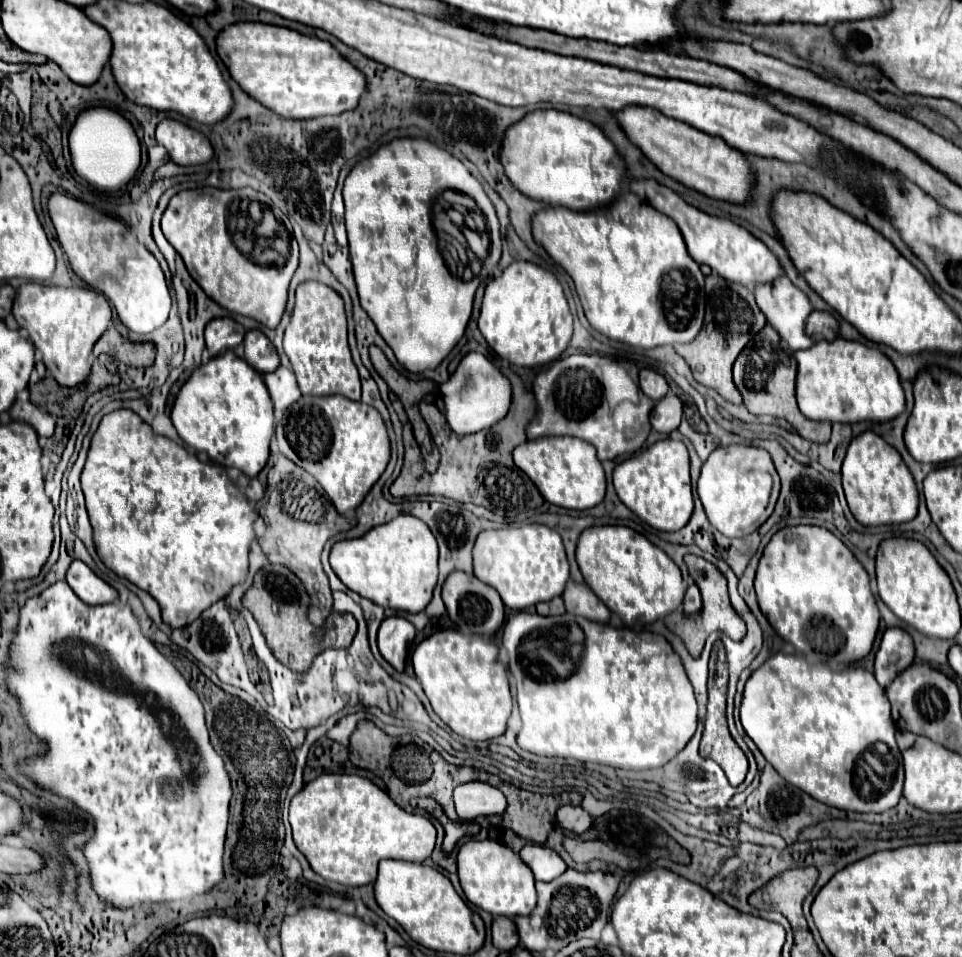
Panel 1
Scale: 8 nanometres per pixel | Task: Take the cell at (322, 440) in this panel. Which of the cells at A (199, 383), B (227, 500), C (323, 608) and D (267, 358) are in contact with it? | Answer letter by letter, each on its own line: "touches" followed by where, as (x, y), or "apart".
A: touches (274, 432)
B: apart
C: touches (317, 481)
D: apart

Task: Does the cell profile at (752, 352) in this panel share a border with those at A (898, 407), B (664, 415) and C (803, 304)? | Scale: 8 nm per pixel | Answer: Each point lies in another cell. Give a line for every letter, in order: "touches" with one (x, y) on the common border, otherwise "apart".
A: touches (795, 395)
B: apart
C: touches (779, 335)

